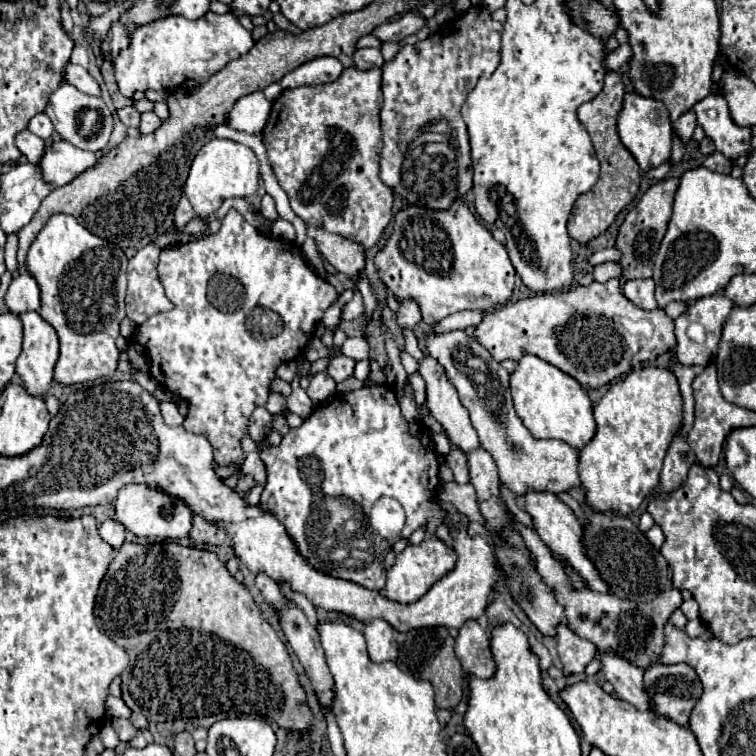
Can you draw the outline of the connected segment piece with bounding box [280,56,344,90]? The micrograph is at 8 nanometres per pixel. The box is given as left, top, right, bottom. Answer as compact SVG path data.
M332 56L314 58L314 60L300 64L292 72L288 72L280 80L280 86L286 90L286 88L308 86L308 84L328 84L328 82L336 80L342 74L342 70L344 70L344 66L340 64L338 58L332 58Z

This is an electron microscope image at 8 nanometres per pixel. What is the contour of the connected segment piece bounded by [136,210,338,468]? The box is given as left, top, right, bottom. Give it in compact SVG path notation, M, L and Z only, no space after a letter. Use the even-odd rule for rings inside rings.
M230 210L224 220L222 220L222 226L216 234L212 236L206 236L204 240L196 240L196 242L188 242L188 244L180 244L180 246L168 246L160 252L160 262L158 262L158 274L160 274L160 282L164 284L166 288L166 296L174 302L174 310L170 312L160 312L156 316L150 316L144 324L136 326L136 342L142 344L146 350L148 350L148 358L150 358L150 376L160 384L160 386L166 386L166 390L170 390L170 394L176 398L176 400L182 400L186 402L188 406L188 414L186 414L186 420L184 420L184 428L186 432L192 432L192 434L202 434L210 440L212 448L214 448L214 458L216 458L216 464L226 468L226 466L236 466L240 468L242 462L244 462L244 450L242 450L242 438L248 434L248 418L250 414L254 412L254 408L258 406L264 406L266 400L268 400L268 394L270 394L270 384L272 380L276 378L276 368L282 364L282 362L288 362L288 360L294 360L296 356L300 356L308 344L308 340L312 338L314 334L314 328L320 324L326 308L330 308L336 300L338 300L338 292L336 288L326 282L324 278L320 278L306 262L304 258L300 256L300 252L296 250L296 254L290 250L288 244L276 240L276 238L270 238L270 236L264 236L260 234L252 224L248 224L244 220L244 216L236 210Z

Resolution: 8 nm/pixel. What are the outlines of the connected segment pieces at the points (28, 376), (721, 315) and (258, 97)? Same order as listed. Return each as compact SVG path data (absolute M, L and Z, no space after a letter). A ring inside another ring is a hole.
M26 312L20 318L24 322L24 342L22 352L16 360L16 374L30 394L44 396L50 390L54 364L58 360L58 334L38 312Z
M714 294L714 296L706 296L696 300L694 306L690 306L678 320L676 320L676 356L680 360L680 364L684 366L708 366L718 352L718 342L720 342L720 334L722 334L722 326L724 320L728 318L728 312L734 308L734 302L728 300L722 294Z
M252 92L248 96L242 96L236 100L236 106L230 110L228 126L238 132L246 134L258 134L268 122L272 102L266 100L262 92Z

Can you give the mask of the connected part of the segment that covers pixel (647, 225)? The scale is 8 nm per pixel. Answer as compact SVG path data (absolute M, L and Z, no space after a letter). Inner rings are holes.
M666 178L660 180L658 184L650 186L646 190L646 194L640 198L640 202L626 214L618 238L616 238L616 248L622 250L624 258L622 258L622 276L626 280L634 280L634 278L650 278L652 276L652 260L656 258L656 252L660 248L660 240L664 238L664 232L668 228L668 220L672 216L672 202L674 202L674 194L676 188L680 184L680 178Z

